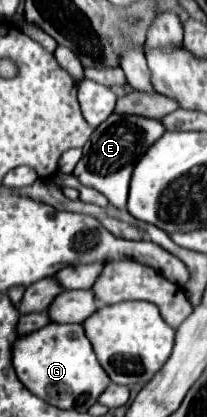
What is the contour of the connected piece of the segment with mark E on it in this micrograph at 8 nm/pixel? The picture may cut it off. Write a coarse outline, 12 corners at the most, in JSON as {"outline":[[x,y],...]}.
{"outline":[[113,112],[73,170],[125,208],[137,160],[165,134],[161,120]]}

